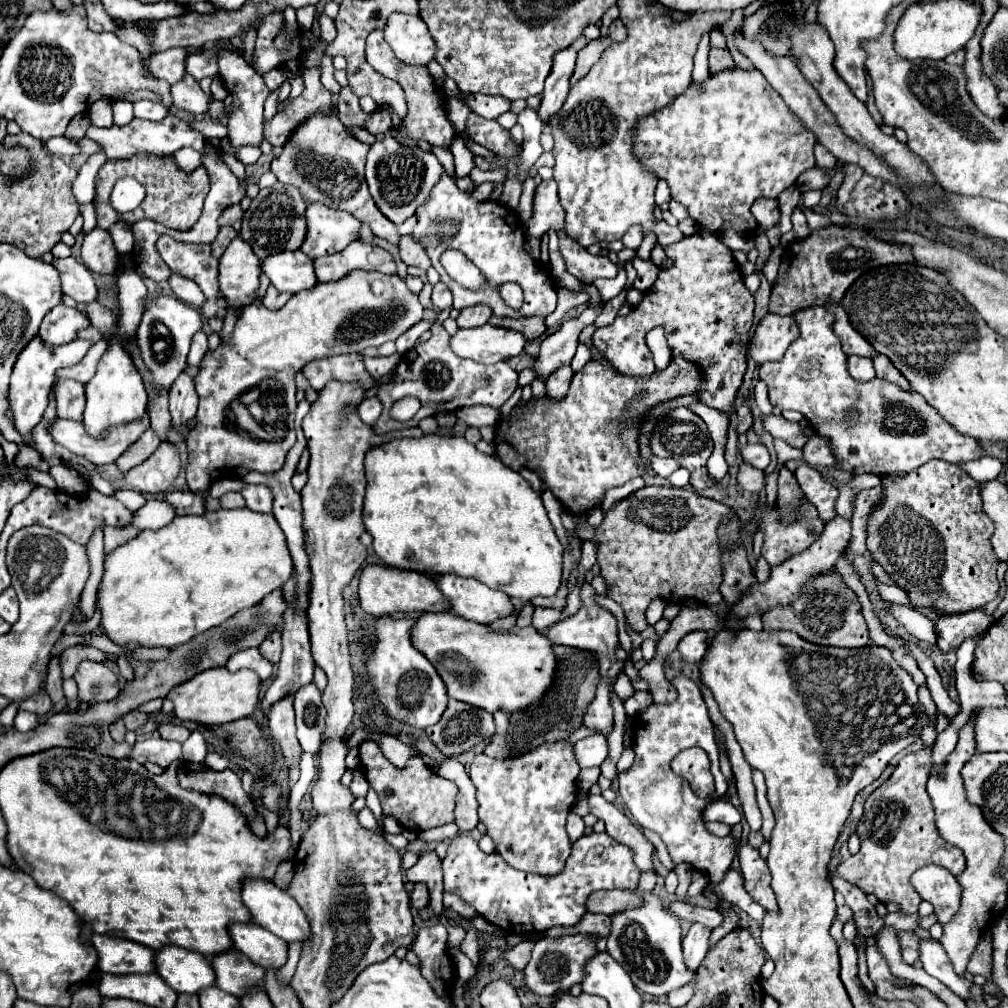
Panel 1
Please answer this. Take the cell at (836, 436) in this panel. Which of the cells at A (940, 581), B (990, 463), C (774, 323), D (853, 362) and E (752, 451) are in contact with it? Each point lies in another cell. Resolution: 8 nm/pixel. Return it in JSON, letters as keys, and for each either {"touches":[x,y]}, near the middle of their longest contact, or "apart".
{"A":{"touches":[920,465]},"B":{"touches":[973,460]},"C":{"touches":[788,345]},"D":{"touches":[852,376]},"E":"apart"}

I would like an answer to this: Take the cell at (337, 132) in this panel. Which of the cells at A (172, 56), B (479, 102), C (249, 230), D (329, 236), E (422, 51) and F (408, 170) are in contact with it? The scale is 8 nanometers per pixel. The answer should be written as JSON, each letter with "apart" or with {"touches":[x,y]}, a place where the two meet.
{"A":"apart","B":"apart","C":{"touches":[295,187]},"D":{"touches":[336,208]},"E":"apart","F":{"touches":[370,192]}}

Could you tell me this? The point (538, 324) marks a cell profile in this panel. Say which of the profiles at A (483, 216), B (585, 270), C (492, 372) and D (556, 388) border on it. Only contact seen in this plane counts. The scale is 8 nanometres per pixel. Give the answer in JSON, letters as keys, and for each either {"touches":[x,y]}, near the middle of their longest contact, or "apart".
{"A":{"touches":[520,317]},"B":"apart","C":"apart","D":"apart"}

